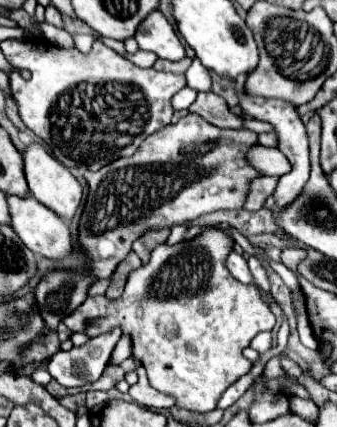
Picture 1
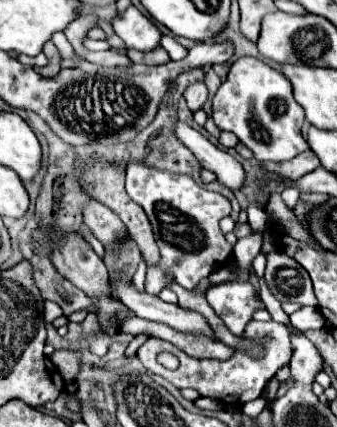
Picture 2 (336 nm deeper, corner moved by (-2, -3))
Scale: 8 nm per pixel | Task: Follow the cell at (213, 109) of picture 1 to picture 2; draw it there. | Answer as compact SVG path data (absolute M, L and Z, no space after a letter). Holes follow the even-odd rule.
M197 82L197 84L191 84L187 90L185 90L185 100L187 100L187 106L191 112L197 112L203 108L203 104L207 102L207 86L203 82Z

